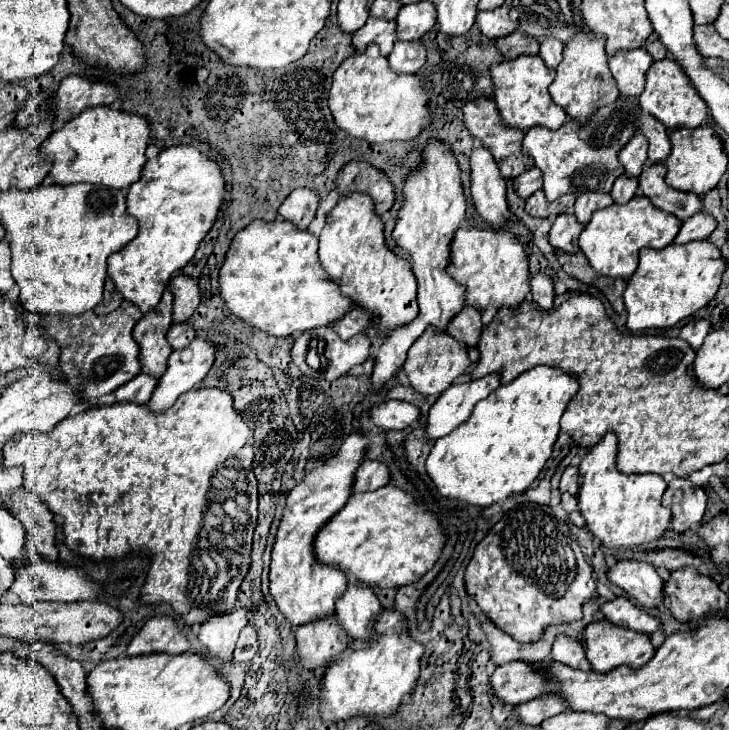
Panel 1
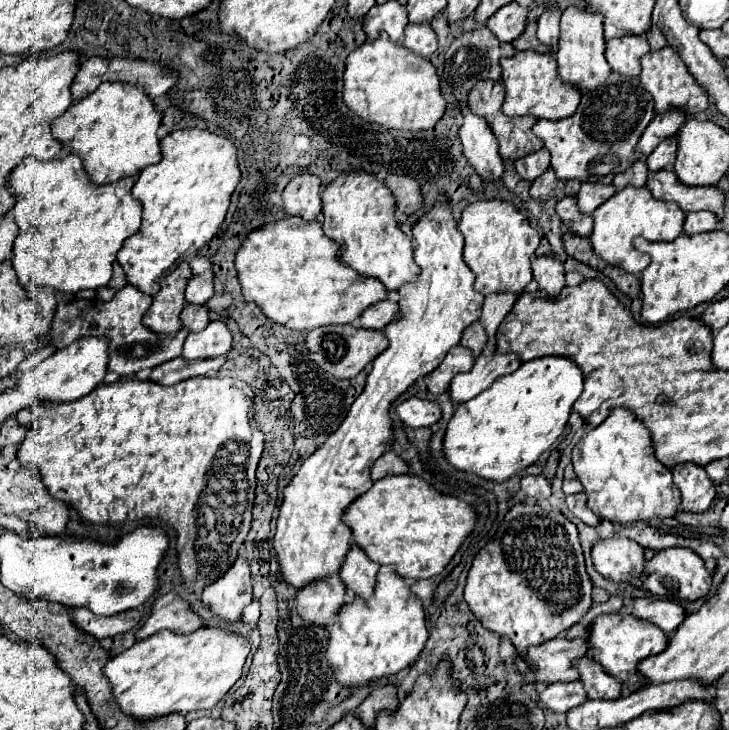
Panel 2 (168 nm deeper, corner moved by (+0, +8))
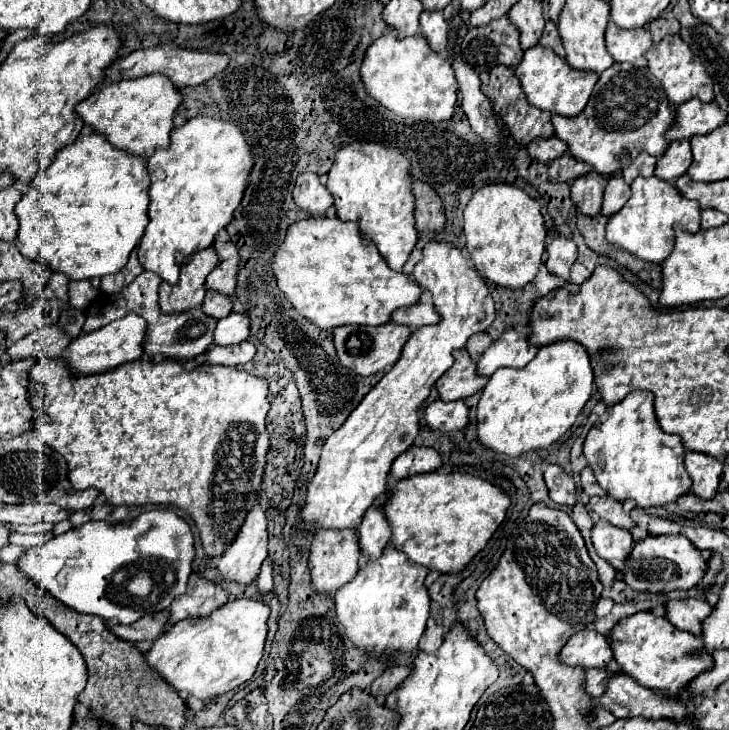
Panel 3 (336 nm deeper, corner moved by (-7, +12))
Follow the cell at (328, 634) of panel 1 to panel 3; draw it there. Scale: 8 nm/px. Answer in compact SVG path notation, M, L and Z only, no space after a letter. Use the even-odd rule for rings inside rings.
M317 530L309 554L311 582L315 592L323 596L333 596L343 584L347 584L355 576L355 570L359 570L359 556L361 548L355 530Z

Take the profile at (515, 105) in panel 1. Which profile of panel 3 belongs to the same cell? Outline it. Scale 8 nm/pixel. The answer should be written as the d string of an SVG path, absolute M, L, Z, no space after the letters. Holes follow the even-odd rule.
M535 46L535 48L527 50L523 60L515 68L515 72L517 72L521 88L527 94L527 100L531 106L549 110L549 112L561 114L561 116L575 116L575 114L583 112L585 104L589 102L591 90L593 90L595 82L599 80L599 74L575 70L567 64L567 60L559 58L551 48L543 48L543 46Z

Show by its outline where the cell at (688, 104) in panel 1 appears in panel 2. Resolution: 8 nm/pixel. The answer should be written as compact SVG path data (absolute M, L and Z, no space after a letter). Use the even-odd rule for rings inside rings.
M670 46L656 50L656 52L648 52L642 58L640 80L642 80L642 86L652 94L656 112L680 110L680 112L686 112L686 116L694 116L696 112L704 112L708 108L708 94L704 92L704 88L700 88L696 84L696 80L688 72L686 64L680 60L678 52Z

